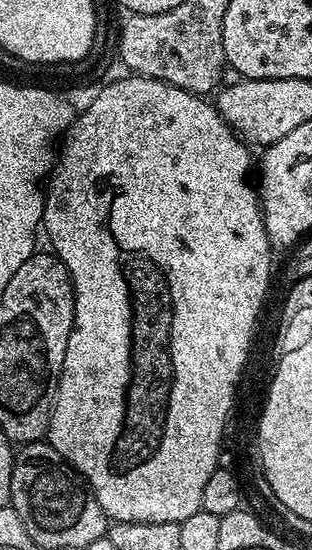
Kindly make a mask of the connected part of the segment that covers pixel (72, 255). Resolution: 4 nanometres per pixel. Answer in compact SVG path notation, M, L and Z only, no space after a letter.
M123 76L102 86L96 98L81 113L79 110L75 114L72 124L63 134L64 146L60 153L58 149L46 182L42 229L52 240L51 252L59 257L72 277L76 300L56 398L48 417L46 440L87 481L102 511L113 522L179 523L190 519L190 515L202 508L206 479L210 479L218 467L219 461L216 460L220 457L220 443L225 438L220 425L248 342L248 297L254 299L254 281L258 281L258 273L274 275L274 247L268 242L257 190L253 182L252 185L248 182L248 172L254 169L254 157L248 154L249 146L232 126L227 125L215 104L201 94L158 79Z

